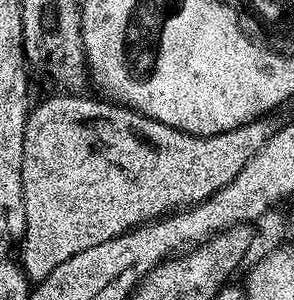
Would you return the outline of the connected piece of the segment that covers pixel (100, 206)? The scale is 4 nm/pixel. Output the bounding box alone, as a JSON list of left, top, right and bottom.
[18,93,274,281]

